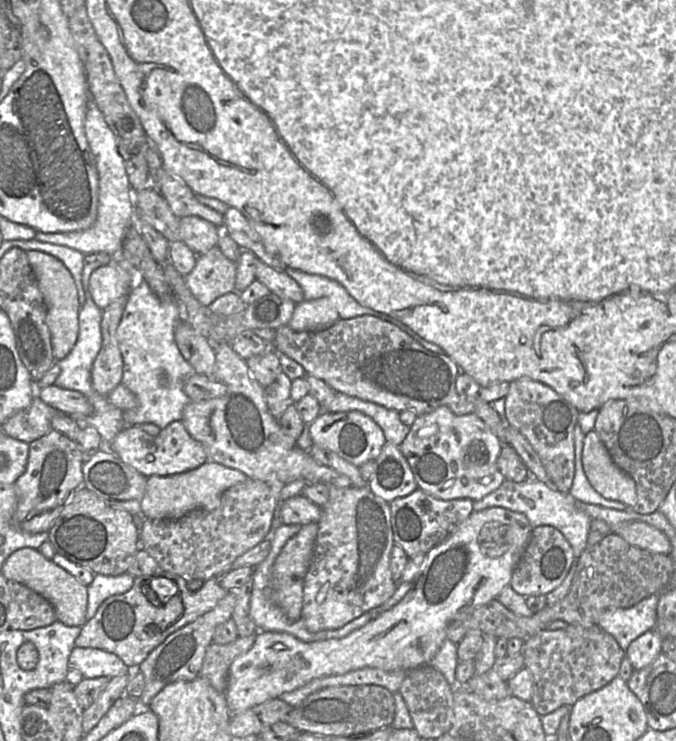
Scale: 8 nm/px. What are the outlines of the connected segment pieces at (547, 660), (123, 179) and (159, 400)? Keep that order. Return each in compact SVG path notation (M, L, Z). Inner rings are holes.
M568 625L566 629L540 631L524 641L522 648L524 667L532 675L532 706L540 716L544 716L561 706L573 705L580 698L606 686L618 676L625 654L615 638L598 625L590 628Z
M90 99L84 121L85 135L95 158L98 172L98 210L95 223L83 231L72 232L37 232L34 239L66 246L84 255L105 252L116 257L119 255L123 240L130 227L136 223L133 190L128 180L124 159L118 151L118 139L106 123L102 112Z
M138 278L128 294L125 309L116 330L118 346L124 363L121 384L132 391L138 400L135 408L123 411L125 427L153 423L162 430L172 422L181 420L184 407L191 402L183 387L185 379L196 372L184 359L175 342L174 332L179 322L179 303L175 296L172 300L160 300L150 289L148 283Z

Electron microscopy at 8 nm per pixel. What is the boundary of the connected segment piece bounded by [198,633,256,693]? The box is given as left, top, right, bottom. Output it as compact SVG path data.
M256 633L239 637L224 645L211 643L204 656L203 664L198 676L208 680L218 692L225 693L230 665L239 655L246 653L254 644Z

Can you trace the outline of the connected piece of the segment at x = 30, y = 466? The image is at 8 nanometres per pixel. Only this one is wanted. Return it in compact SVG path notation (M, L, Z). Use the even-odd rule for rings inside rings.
M52 429L32 441L26 470L14 483L18 496L15 523L29 533L49 532L73 492L83 486L83 464L79 444L59 431Z

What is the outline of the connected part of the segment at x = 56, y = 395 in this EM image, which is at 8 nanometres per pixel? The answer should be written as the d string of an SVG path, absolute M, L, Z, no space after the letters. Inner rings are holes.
M55 384L37 390L35 398L40 398L47 405L66 415L90 416L93 413L93 406L86 396Z

